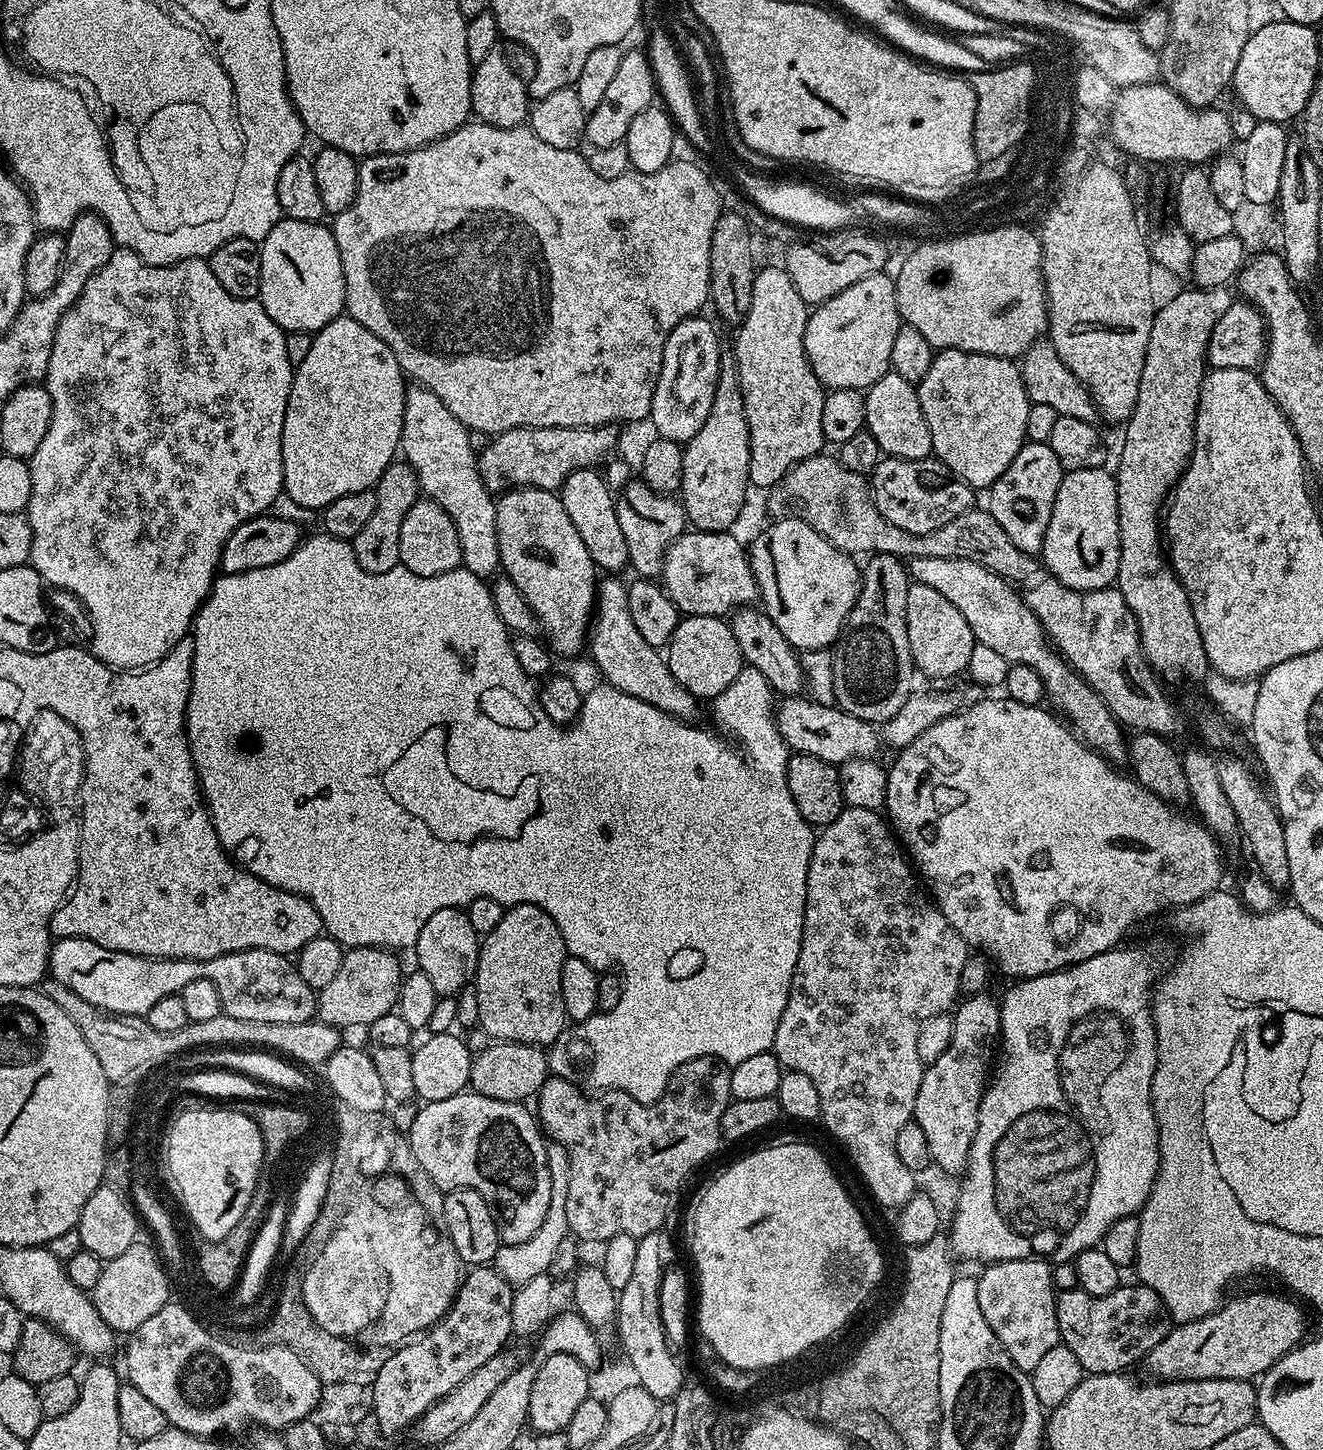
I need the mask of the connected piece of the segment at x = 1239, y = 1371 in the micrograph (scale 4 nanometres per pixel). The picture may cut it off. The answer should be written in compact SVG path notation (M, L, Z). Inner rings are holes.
M1254 1292L1250 1296L1236 1296L1221 1303L1216 1311L1185 1324L1177 1323L1166 1338L1150 1350L1146 1365L1160 1382L1170 1380L1247 1380L1255 1381L1270 1371L1278 1362L1305 1339L1304 1324L1300 1316L1280 1296L1272 1292Z

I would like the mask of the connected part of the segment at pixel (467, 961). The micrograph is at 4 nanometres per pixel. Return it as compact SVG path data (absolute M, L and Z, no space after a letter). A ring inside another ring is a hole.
M447 908L430 914L426 926L418 934L418 942L414 949L416 955L415 967L426 978L439 996L455 997L457 992L473 983L478 954L480 953L481 937L476 935L474 926L470 926L467 911L458 908Z

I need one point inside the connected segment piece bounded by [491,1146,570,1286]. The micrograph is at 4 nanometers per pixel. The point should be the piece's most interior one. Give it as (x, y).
(518, 1263)

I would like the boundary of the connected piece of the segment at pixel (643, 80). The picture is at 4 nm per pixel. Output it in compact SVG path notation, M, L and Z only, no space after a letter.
M629 47L618 66L618 71L614 74L614 79L608 83L602 102L598 102L598 106L594 106L594 110L587 113L585 141L592 148L605 148L624 143L626 130L630 130L630 122L634 122L635 116L642 114L642 110L653 107L657 96L655 75L647 51L639 52L638 49Z

